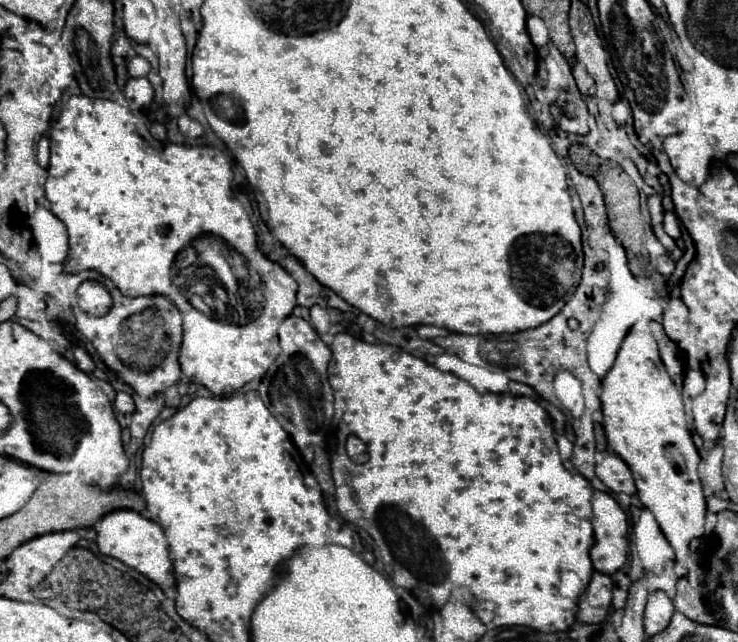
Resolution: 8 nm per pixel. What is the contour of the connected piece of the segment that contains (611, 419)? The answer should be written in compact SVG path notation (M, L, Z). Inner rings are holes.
M627 332L617 360L611 366L611 370L603 376L601 382L601 410L605 414L605 432L611 450L631 468L635 476L635 486L639 500L649 508L655 516L655 520L661 526L661 532L669 540L669 544L675 548L675 560L685 562L689 554L689 544L693 538L699 538L703 534L705 524L705 496L699 482L699 452L691 440L691 434L687 430L681 392L673 378L667 374L661 356L657 340L651 334L643 332Z

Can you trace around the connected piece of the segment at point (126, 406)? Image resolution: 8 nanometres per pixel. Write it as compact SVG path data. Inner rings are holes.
M117 392L117 400L115 400L115 408L123 414L131 414L135 412L135 402L133 402L133 396L129 392Z

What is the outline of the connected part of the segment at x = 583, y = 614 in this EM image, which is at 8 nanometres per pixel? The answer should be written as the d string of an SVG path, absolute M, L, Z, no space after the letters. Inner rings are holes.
M601 572L591 574L587 588L579 596L577 614L575 614L577 622L599 624L605 618L607 604L611 604L611 586L613 586L611 576ZM607 586L609 586L609 594L607 594Z

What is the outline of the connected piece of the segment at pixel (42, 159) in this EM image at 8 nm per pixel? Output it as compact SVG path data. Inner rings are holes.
M43 136L43 138L37 142L37 158L39 158L39 164L41 164L43 168L49 166L49 154L51 154L51 150L49 150L49 138Z

